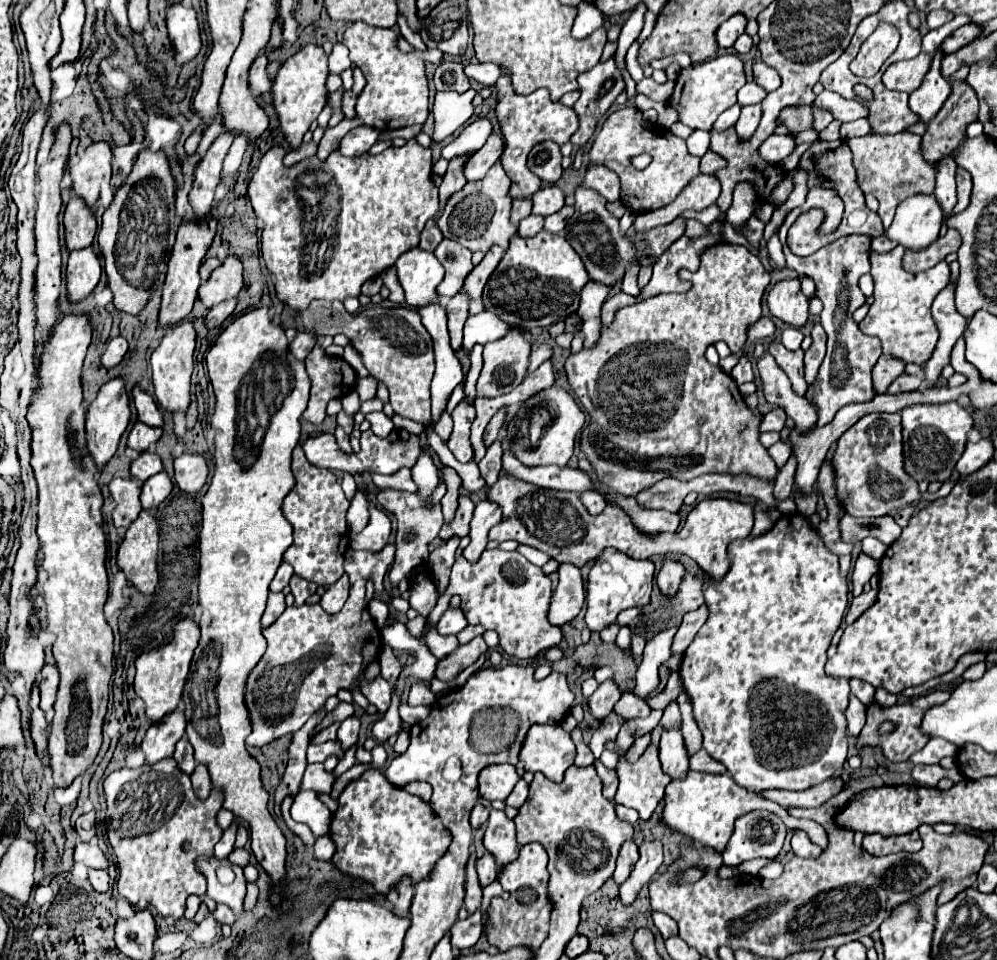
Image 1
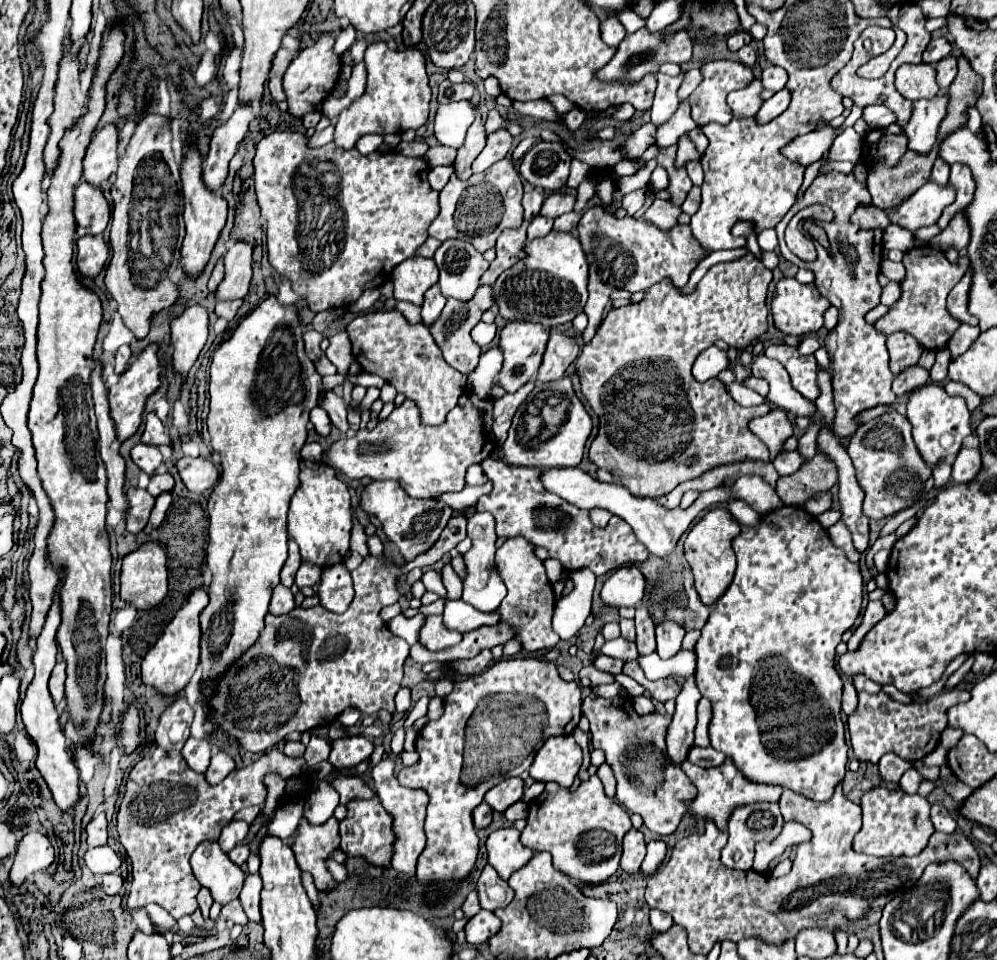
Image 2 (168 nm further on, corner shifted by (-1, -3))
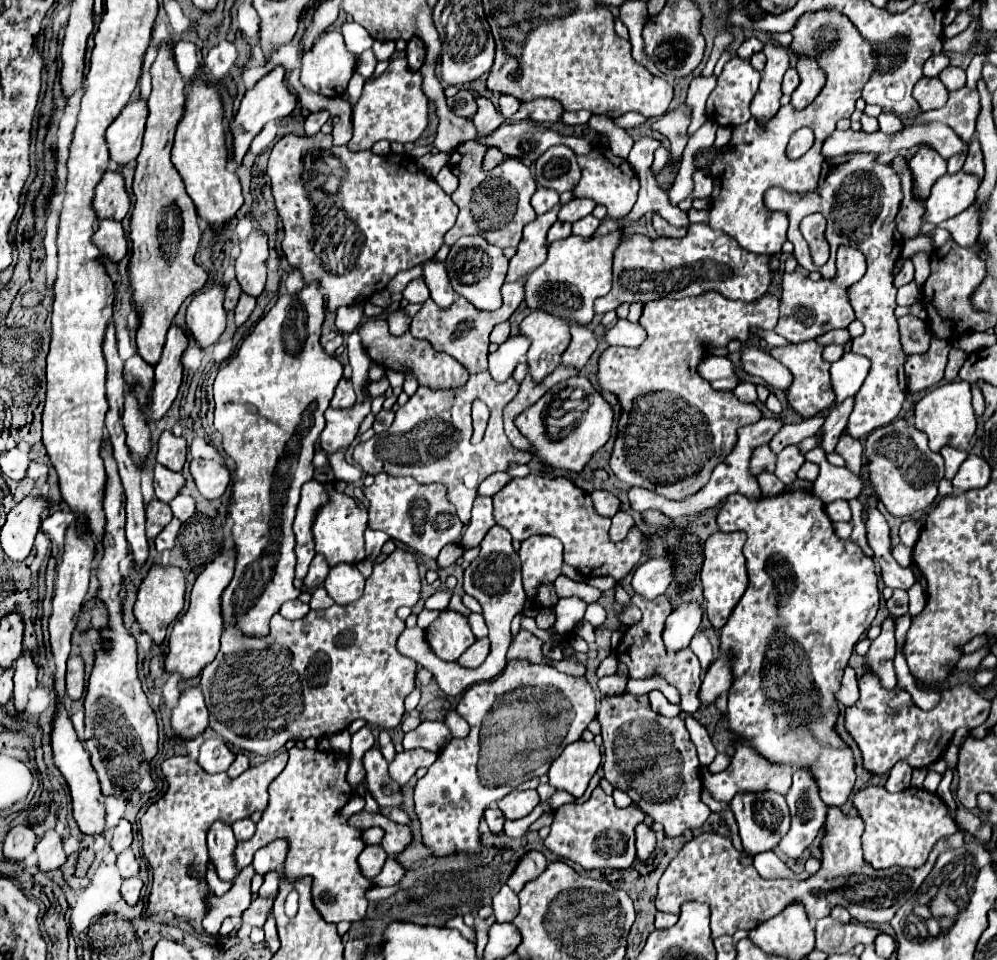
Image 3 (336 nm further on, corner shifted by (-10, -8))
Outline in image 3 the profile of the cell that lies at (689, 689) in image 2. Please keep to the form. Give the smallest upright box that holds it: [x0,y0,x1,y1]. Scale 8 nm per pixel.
[697,658,733,704]

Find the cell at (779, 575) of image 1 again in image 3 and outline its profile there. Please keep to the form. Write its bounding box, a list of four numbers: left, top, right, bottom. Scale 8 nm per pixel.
[717,492,879,806]

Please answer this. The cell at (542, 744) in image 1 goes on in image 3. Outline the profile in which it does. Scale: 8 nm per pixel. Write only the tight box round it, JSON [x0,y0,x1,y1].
[547,740,601,798]

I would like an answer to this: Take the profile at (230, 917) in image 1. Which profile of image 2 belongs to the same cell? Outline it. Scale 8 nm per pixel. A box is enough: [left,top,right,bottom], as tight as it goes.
[222,901,250,925]

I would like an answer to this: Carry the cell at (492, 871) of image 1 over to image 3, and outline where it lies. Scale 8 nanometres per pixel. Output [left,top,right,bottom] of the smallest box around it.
[493,886,519,922]

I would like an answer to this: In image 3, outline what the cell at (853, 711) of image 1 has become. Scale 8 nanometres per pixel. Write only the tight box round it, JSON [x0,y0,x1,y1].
[837,666,859,706]

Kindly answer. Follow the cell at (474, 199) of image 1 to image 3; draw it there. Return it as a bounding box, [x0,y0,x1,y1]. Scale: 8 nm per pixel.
[445,142,537,248]

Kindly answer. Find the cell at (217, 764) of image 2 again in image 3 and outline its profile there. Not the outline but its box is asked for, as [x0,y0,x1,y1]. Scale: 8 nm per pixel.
[227,754,249,778]

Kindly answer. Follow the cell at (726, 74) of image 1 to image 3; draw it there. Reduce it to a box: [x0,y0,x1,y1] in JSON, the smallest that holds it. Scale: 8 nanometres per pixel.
[707,58,759,126]

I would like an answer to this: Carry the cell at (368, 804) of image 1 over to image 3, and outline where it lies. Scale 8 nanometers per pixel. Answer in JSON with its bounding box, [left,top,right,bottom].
[363,828,383,846]

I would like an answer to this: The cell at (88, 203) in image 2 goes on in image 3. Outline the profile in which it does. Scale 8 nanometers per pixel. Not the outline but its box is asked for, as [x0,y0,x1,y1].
[93,170,129,222]

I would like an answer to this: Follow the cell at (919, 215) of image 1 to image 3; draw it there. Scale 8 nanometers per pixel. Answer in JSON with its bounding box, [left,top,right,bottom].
[923,170,979,226]

